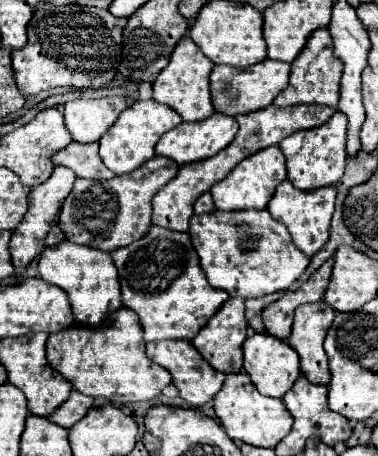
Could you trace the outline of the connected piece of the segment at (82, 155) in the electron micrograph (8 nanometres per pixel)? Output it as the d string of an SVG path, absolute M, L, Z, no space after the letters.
M72 141L68 147L52 155L54 165L66 165L76 171L76 177L84 179L112 179L114 173L102 163L98 155L98 143L76 143Z

